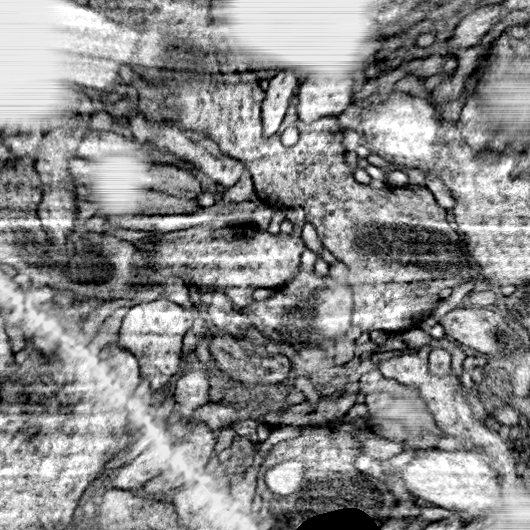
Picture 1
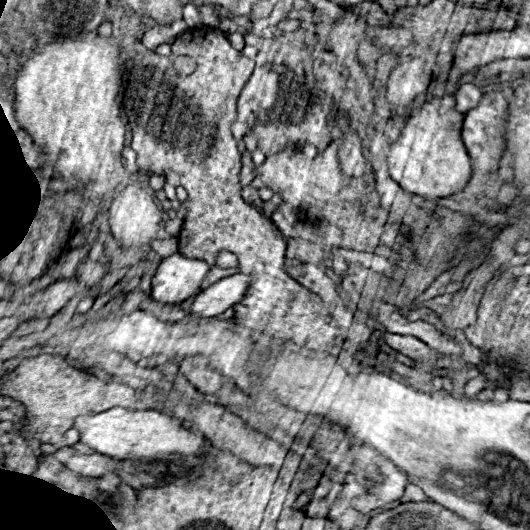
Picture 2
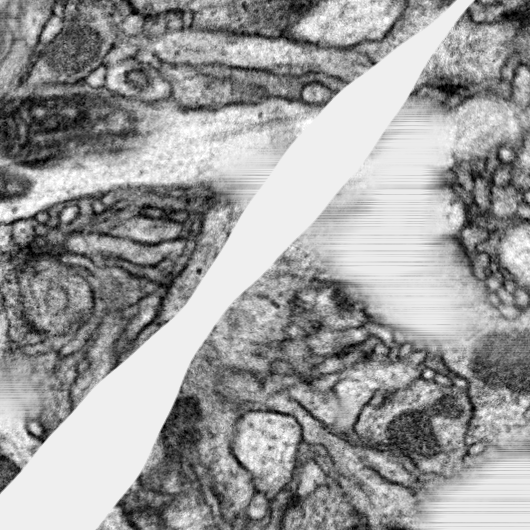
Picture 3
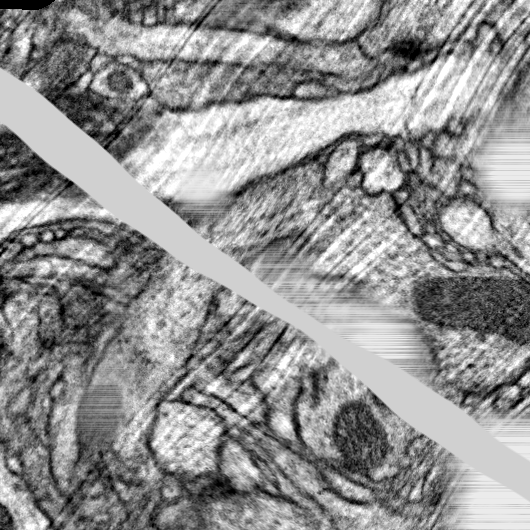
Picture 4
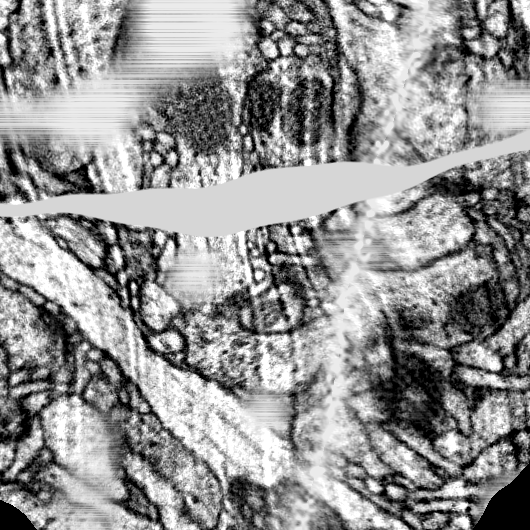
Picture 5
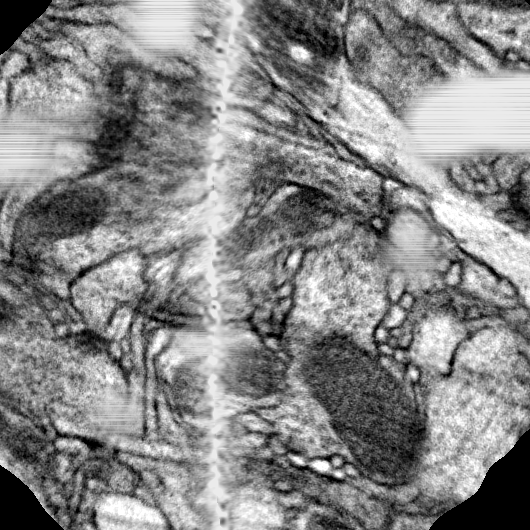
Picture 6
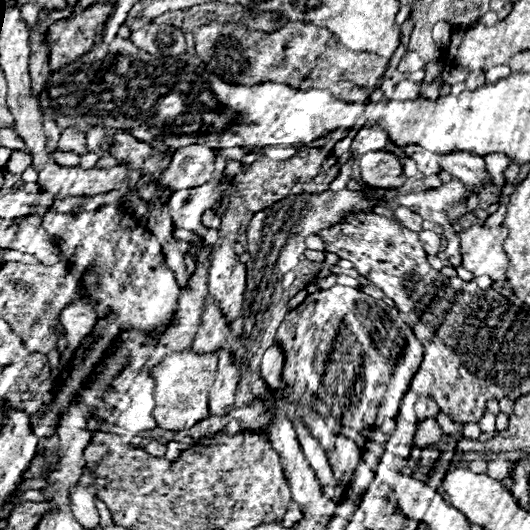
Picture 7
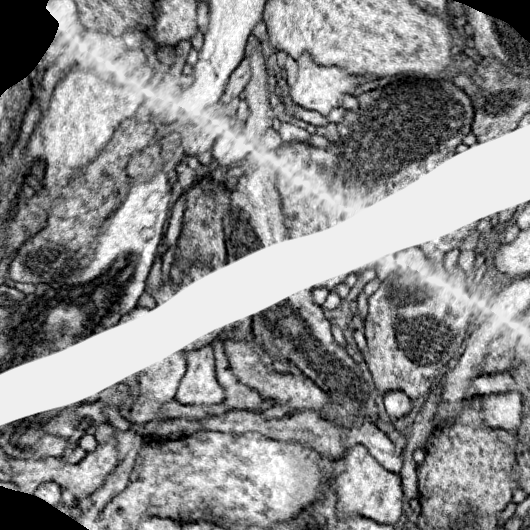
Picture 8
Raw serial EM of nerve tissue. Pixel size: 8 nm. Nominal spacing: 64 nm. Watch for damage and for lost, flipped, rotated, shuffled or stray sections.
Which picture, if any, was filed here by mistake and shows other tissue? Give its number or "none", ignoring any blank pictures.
none

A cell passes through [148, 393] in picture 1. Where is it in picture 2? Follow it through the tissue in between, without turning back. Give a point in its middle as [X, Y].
[469, 94]

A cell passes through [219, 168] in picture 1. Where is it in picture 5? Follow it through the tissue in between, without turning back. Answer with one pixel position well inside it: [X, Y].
[276, 308]

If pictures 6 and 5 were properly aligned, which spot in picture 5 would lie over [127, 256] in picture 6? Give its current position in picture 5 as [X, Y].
[417, 264]

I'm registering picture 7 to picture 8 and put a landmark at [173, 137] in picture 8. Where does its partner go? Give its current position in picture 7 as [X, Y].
[371, 107]

